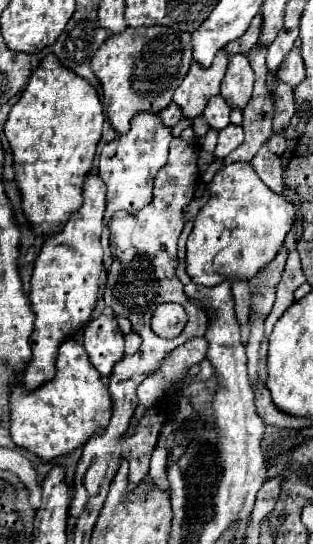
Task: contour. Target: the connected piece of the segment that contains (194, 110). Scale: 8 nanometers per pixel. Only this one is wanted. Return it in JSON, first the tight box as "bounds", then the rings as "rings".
{"bounds":[173,50,229,118],"rings":[[[221,50],[215,56],[213,66],[207,70],[203,70],[203,66],[199,66],[197,62],[191,64],[185,80],[179,84],[179,88],[173,94],[173,102],[183,108],[185,118],[195,118],[203,114],[207,100],[219,94],[219,84],[225,76],[227,62],[229,62],[229,54]]]}

